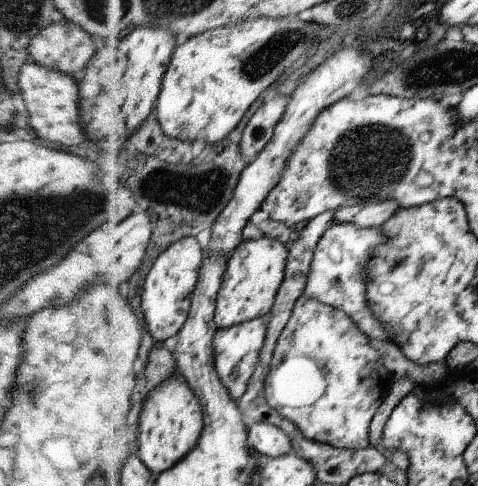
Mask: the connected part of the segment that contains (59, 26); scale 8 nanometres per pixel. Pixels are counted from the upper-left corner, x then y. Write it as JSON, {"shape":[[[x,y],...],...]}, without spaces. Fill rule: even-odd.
{"shape":[[[63,20],[60,23],[50,22],[48,26],[45,26],[30,42],[28,50],[34,62],[59,73],[80,76],[94,56],[98,45],[98,41],[83,28],[73,22]]]}

